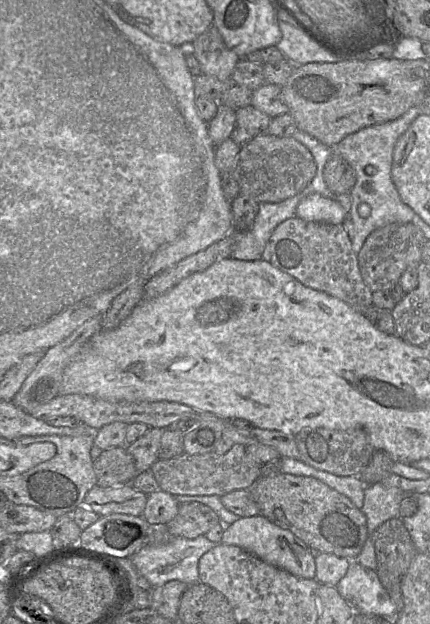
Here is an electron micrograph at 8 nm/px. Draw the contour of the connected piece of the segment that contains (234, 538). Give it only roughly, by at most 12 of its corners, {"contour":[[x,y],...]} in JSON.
{"contour":[[262,515],[225,526],[221,543],[304,579],[313,551]]}

